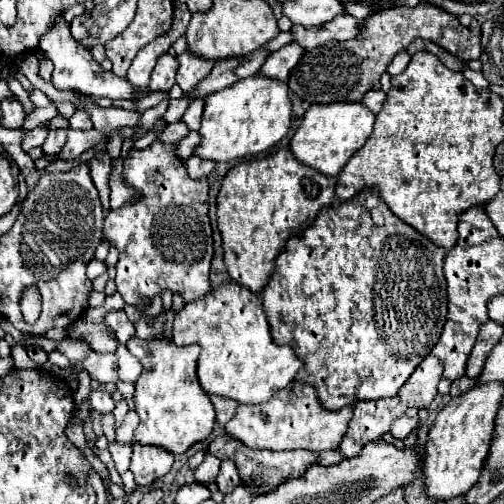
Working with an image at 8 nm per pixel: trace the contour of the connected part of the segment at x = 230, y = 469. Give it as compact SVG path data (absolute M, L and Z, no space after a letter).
M225 459L221 463L221 471L217 475L217 485L221 489L221 493L231 493L239 483L241 483L241 477L239 477L239 471L237 471L237 465L231 461L231 459Z

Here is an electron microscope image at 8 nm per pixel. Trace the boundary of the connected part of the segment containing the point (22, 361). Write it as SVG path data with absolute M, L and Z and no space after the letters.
M15 343L11 347L11 356L17 369L37 370L38 368L38 365L28 357L25 346L20 343Z

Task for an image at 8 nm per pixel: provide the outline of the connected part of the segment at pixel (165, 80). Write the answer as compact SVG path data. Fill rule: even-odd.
M165 53L157 59L157 65L151 73L151 83L149 83L149 89L151 91L169 91L175 83L175 73L177 73L177 63L175 63L175 57Z

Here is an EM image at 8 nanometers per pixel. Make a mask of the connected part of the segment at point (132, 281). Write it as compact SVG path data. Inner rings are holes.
M159 141L141 151L131 149L125 159L123 177L141 197L127 201L105 217L105 239L113 241L119 249L117 291L129 305L139 297L153 297L165 289L179 291L185 301L203 297L211 289L209 267L213 257L213 237L207 217L207 179L189 179L183 161L175 155L175 145Z

